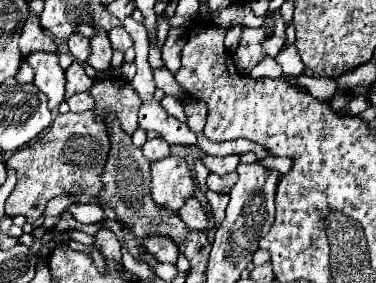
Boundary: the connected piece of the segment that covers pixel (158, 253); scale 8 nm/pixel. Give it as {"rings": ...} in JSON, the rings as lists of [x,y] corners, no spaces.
{"rings":[[[166,236],[148,238],[148,240],[146,240],[146,250],[148,250],[158,262],[176,264],[176,260],[178,260],[178,248],[176,248],[176,244],[174,244],[170,238],[166,238]]]}

